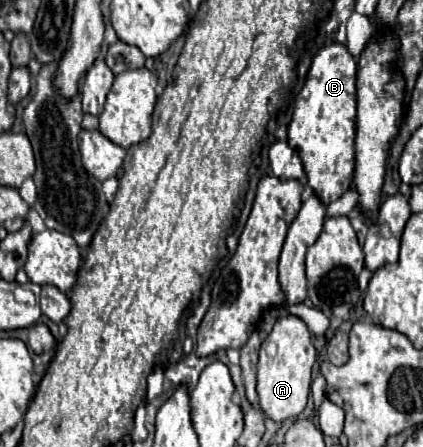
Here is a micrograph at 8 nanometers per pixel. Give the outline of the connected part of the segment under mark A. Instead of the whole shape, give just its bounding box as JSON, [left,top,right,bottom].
[257,317,317,423]

